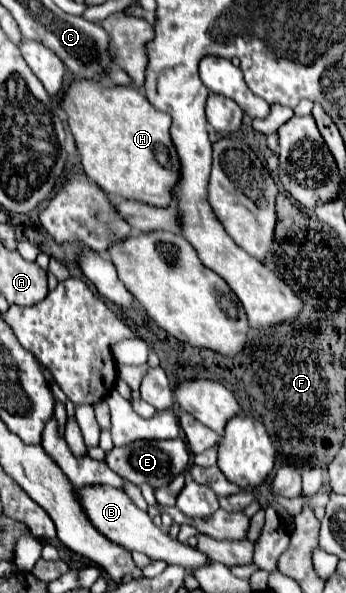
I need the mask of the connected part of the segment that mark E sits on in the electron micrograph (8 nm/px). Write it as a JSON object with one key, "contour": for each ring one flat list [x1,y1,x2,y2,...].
{"contour":[[181,438,175,440,155,440,155,442,133,442,129,446,113,448,107,454,107,466,115,470,121,478,133,482,135,486,149,484,153,490,173,482,189,466,189,450]]}

